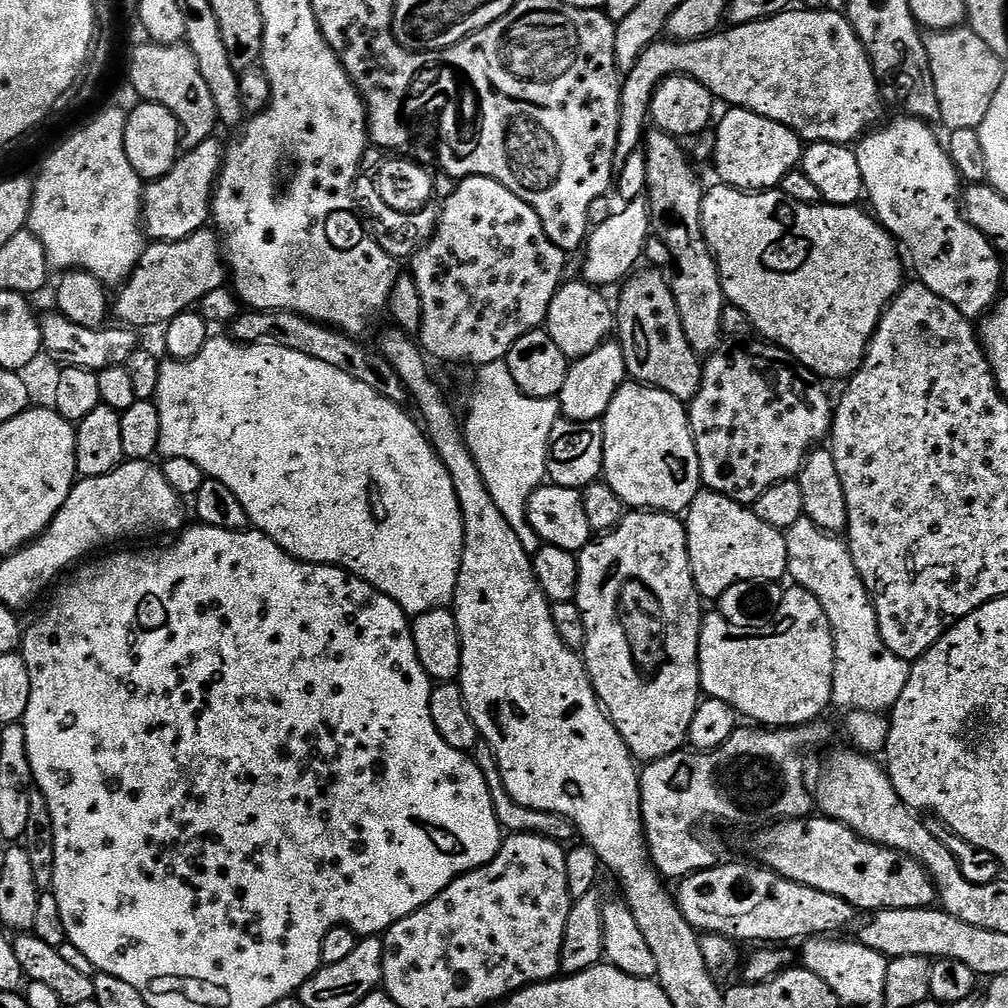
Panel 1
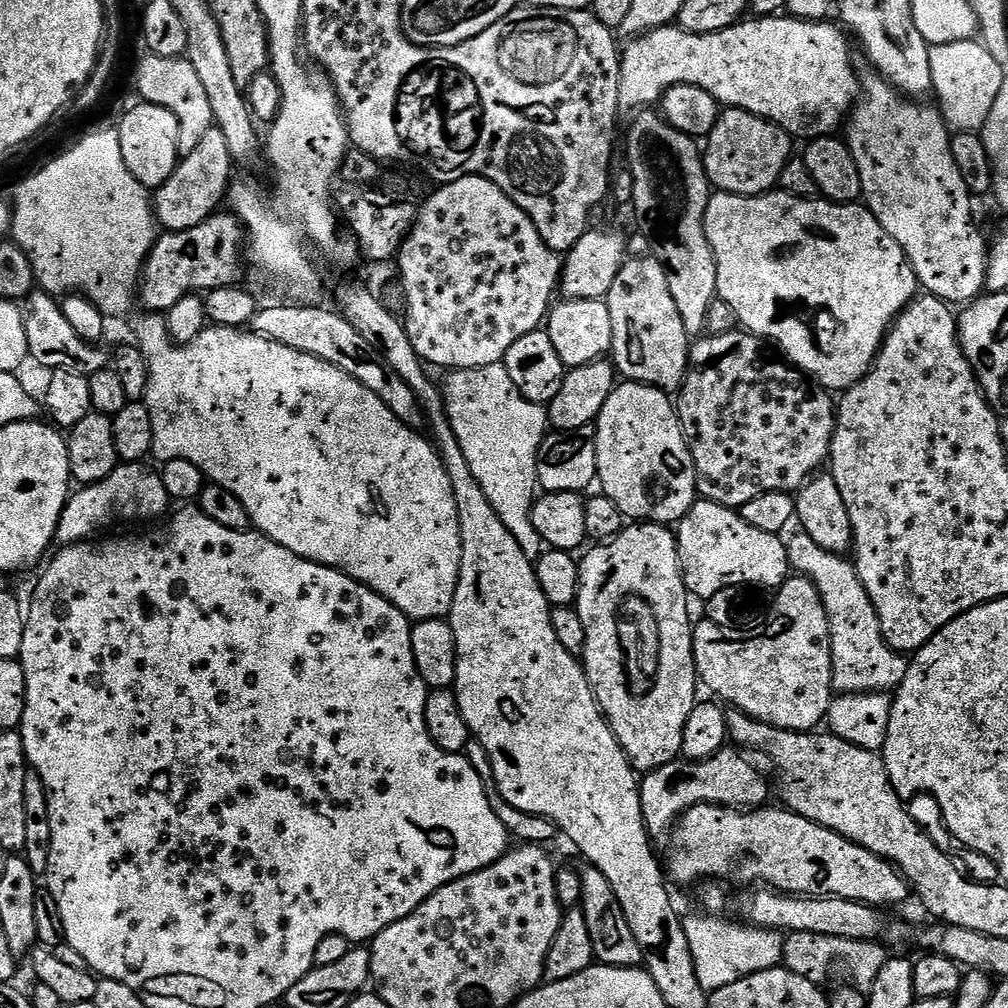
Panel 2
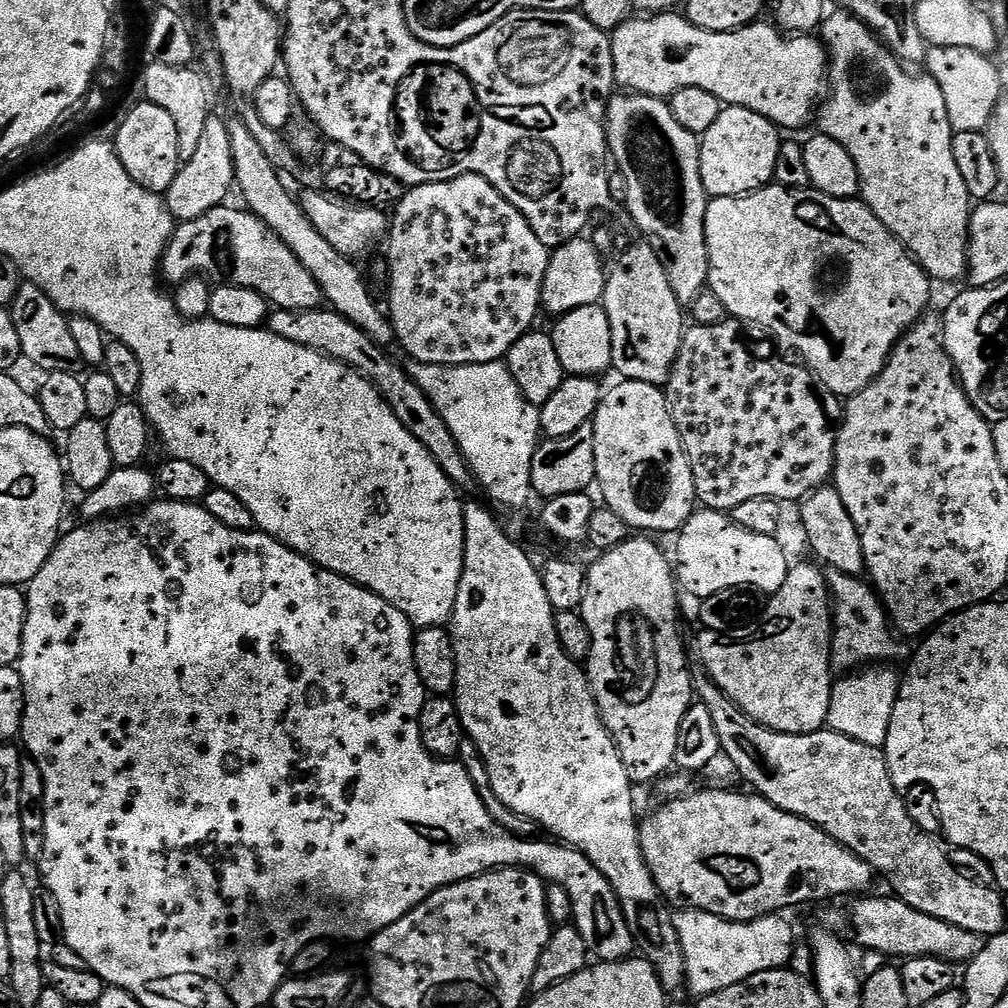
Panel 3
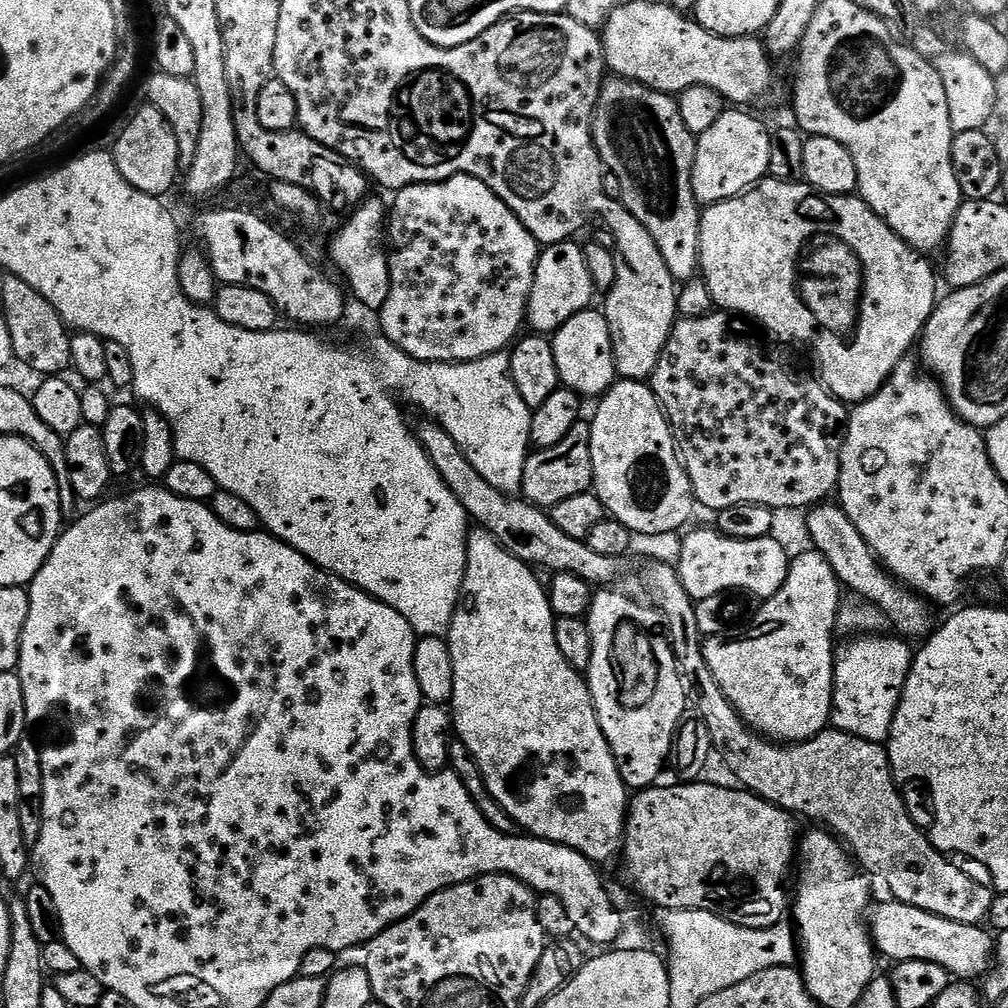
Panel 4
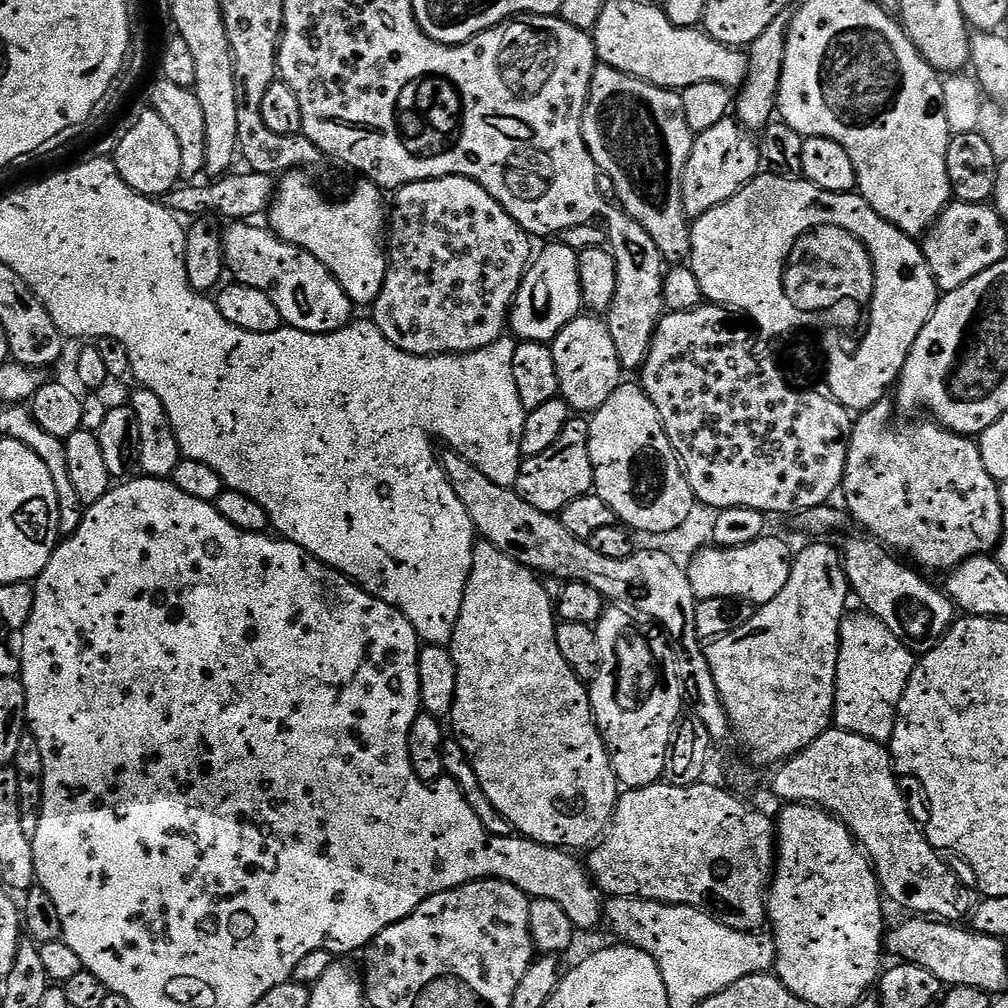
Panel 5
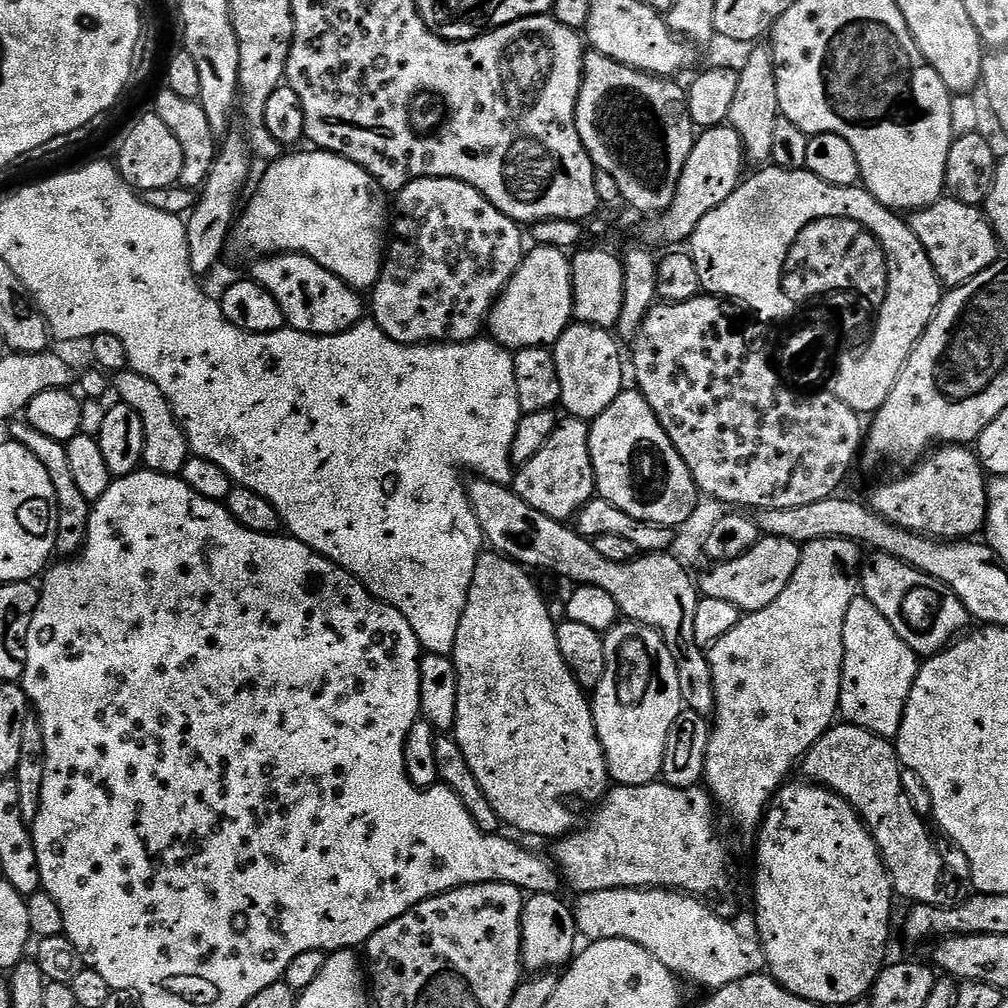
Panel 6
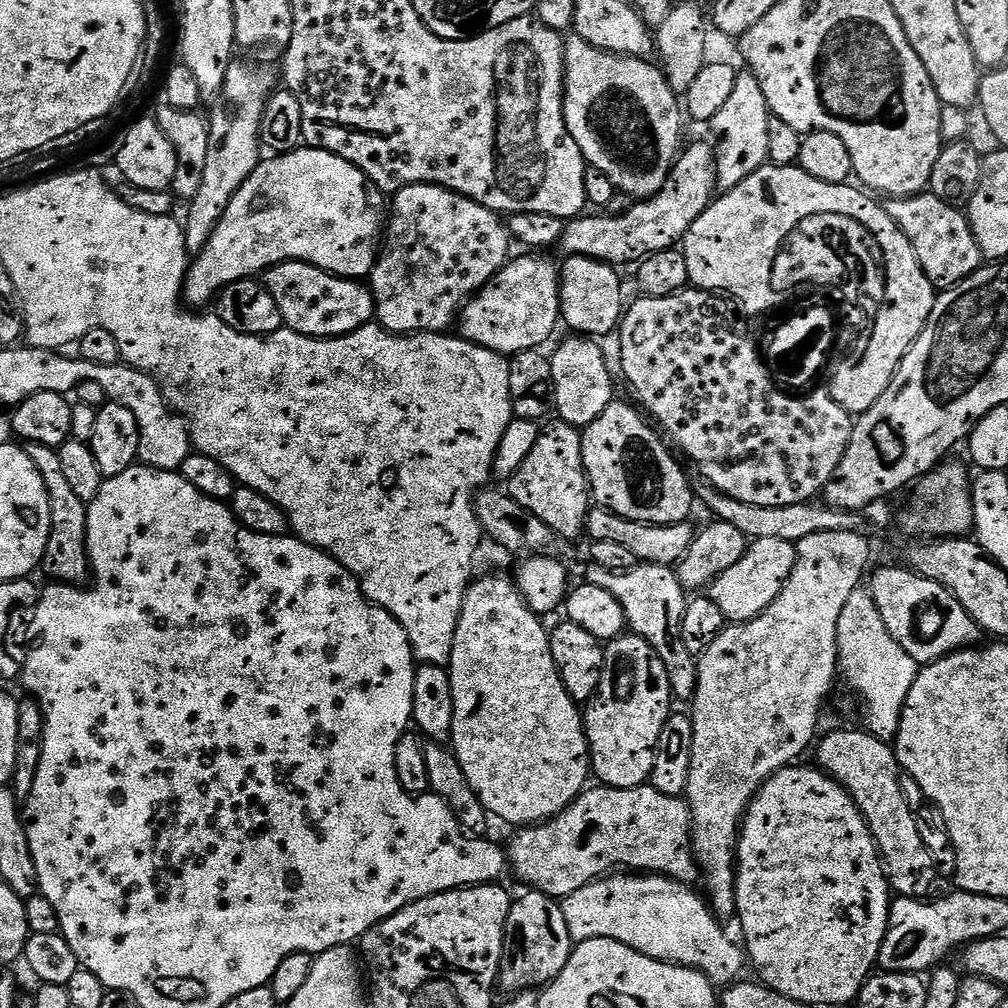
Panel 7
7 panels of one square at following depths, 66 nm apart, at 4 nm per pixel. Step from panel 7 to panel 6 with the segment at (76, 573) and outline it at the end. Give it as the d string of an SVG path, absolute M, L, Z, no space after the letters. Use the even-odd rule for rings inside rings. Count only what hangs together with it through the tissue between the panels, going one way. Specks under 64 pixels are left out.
M27 422L9 423L9 434L15 443L26 446L42 466L50 474L50 482L54 482L54 494L56 495L56 552L61 557L72 558L79 553L84 546L84 539L88 533L88 519L92 513L90 501L82 498L78 486L74 483L74 474L70 470L70 458L65 445L59 444L54 438L46 438L46 434L38 434Z

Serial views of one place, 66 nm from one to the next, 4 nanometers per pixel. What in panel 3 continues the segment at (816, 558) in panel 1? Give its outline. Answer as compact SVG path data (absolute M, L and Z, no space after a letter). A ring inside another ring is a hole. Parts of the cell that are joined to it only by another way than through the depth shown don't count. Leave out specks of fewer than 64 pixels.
M829 571L826 579L830 599L834 605L834 627L832 629L832 666L837 673L848 674L877 662L890 662L900 656L900 648L896 645L893 625L871 583L860 576L851 576L841 572Z

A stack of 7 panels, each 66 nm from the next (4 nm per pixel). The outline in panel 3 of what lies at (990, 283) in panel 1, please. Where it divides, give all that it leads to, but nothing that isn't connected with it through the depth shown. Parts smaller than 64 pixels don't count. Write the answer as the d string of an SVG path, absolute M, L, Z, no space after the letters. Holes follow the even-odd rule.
M843 10L834 12L825 19L822 25L822 33L824 32L822 43L828 53L830 95L818 109L818 120L820 116L819 131L825 136L834 138L834 142L842 142L842 146L846 146L846 150L850 150L850 158L854 158L854 166L858 166L860 196L864 203L899 238L905 248L915 256L916 261L928 273L929 277L936 282L939 282L939 280L963 281L968 270L968 219L972 217L974 201L968 195L966 182L962 182L962 173L959 172L958 165L954 163L954 150L952 149L954 133L950 126L950 118L946 114L946 98L942 98L942 90L938 86L938 82L934 82L932 76L927 74L921 74L920 77L911 76L908 73L911 71L886 47L883 40L867 24L863 24L859 18L853 16L850 12Z

